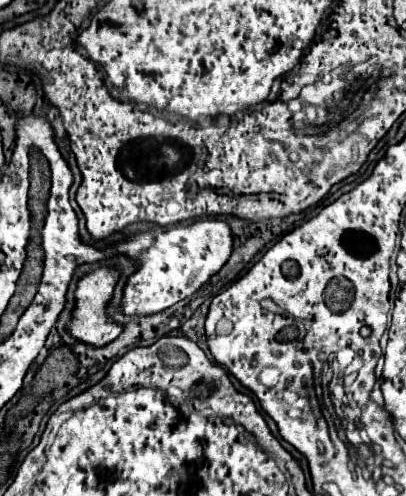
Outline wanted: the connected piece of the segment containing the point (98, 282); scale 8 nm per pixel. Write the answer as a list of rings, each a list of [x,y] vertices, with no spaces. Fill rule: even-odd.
[[[102,267],[102,269],[94,269],[94,271],[88,271],[76,285],[76,291],[74,291],[74,309],[72,309],[72,317],[70,321],[66,323],[66,331],[70,333],[72,339],[84,343],[84,345],[90,345],[90,347],[104,347],[108,343],[112,343],[122,331],[124,331],[124,325],[118,323],[116,319],[112,319],[108,313],[106,313],[106,307],[114,295],[114,287],[120,279],[120,271],[118,269],[112,269],[112,267]]]

